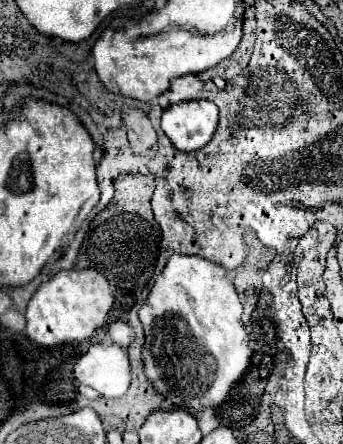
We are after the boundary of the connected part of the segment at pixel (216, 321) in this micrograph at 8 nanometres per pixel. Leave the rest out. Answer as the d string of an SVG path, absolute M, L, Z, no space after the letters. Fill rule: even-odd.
M172 254L164 272L156 278L150 288L148 300L140 308L140 322L144 326L146 344L142 350L144 372L156 392L168 398L174 406L196 412L206 406L222 404L232 386L244 376L250 368L250 348L246 342L246 330L242 326L242 304L234 290L234 284L228 278L228 270L216 262L210 262L200 256Z

